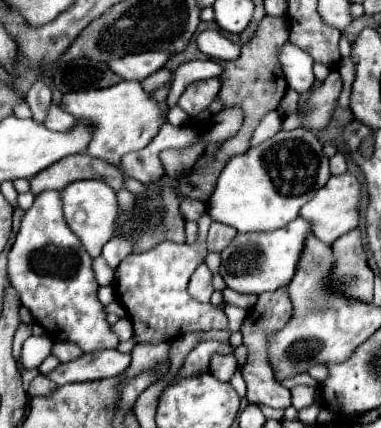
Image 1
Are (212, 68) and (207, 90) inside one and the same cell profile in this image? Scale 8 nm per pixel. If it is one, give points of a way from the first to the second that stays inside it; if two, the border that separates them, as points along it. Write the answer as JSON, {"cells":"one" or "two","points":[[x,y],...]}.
{"cells":"two","points":[[178,106],[179,97],[183,94],[183,91],[185,91],[185,89],[191,83],[195,83],[195,81],[210,79],[213,77],[220,77]]}

